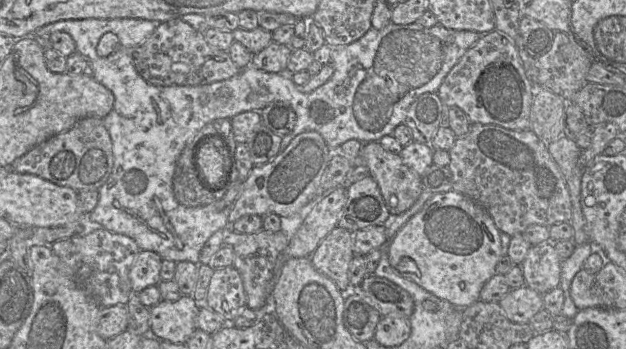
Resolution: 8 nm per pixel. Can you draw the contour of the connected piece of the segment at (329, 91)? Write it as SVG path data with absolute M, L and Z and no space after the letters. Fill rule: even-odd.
M81 19L61 20L44 25L36 34L51 34L55 31L68 33L75 42L76 52L92 62L92 77L109 89L114 95L112 110L103 118L103 123L113 145L113 167L106 182L98 189L99 199L96 207L87 215L94 228L104 228L110 232L132 238L140 250L156 252L162 259L174 262L190 261L201 264L199 256L206 241L218 230L230 226L228 215L231 208L217 210L214 203L201 207L186 207L180 204L173 192L173 176L178 157L183 149L193 141L198 131L216 119L231 119L246 111L261 112L273 102L289 104L296 115L293 130L282 137L281 151L292 139L306 131L316 131L324 138L333 151L339 151L348 140L356 139L362 143L377 142L386 135L393 135L395 128L404 123L412 103L422 94L437 92L444 78L459 59L484 34L447 29L441 24L424 27L418 23L388 23L382 29L371 27L360 39L348 44L330 46L331 64L334 73L322 86L312 92L304 93L292 80L293 73L271 73L259 70L252 65L240 69L235 76L198 86L156 86L149 84L136 71L132 52L140 46L156 29L157 22L136 19ZM107 32L114 33L118 39L118 50L107 57L100 57L96 47Z

